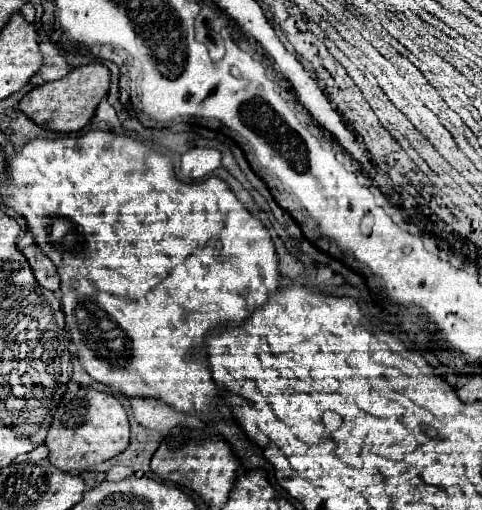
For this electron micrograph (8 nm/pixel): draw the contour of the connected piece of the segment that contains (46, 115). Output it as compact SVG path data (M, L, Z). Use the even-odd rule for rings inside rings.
M87 64L73 68L65 78L47 82L43 86L33 88L27 92L21 102L19 110L27 114L33 122L41 126L49 126L55 132L79 132L95 114L95 108L105 98L109 90L109 70L103 64Z

